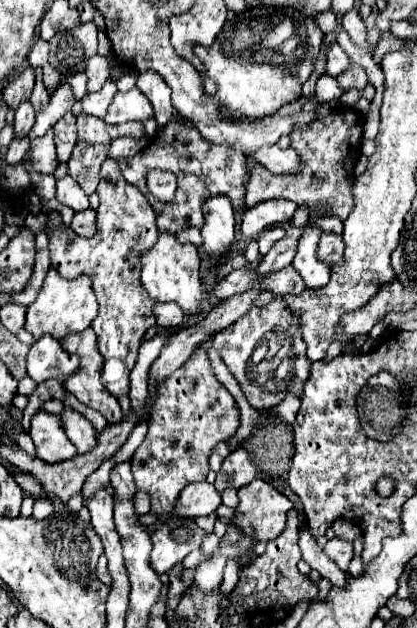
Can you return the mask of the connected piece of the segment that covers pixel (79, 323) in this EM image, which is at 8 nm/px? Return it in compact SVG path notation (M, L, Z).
M51 267L41 291L37 293L37 299L27 307L25 329L35 339L39 339L45 333L53 335L55 339L63 339L67 333L91 327L91 321L95 317L97 317L97 301L87 275L79 275L77 279L63 279L61 275L57 275L57 269Z

